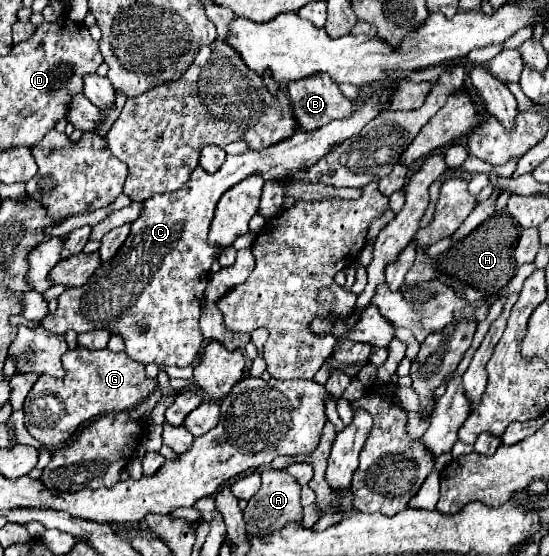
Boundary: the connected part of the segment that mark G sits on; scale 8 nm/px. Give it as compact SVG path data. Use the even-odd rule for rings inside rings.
M74 349L62 357L66 377L54 378L41 374L24 401L24 425L28 433L46 447L58 447L66 443L76 429L96 415L118 413L134 409L150 393L154 393L158 381L146 379L144 365L132 361L126 353L112 353L108 349L88 351Z

